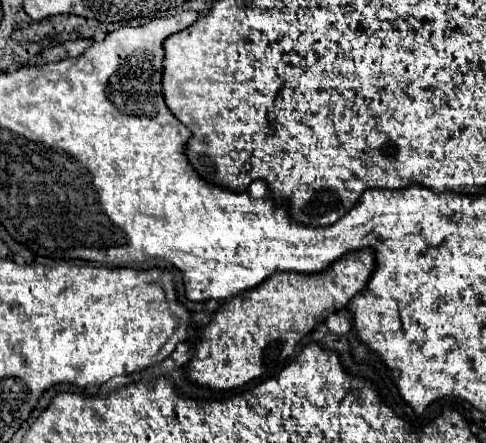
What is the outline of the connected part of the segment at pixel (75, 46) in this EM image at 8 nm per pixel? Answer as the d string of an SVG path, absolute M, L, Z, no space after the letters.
M74 40L74 42L64 42L62 50L64 56L80 56L92 42L90 40Z

